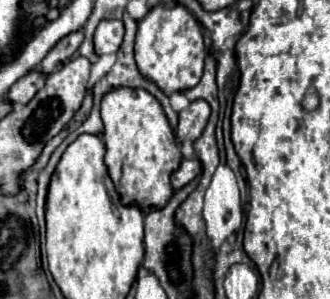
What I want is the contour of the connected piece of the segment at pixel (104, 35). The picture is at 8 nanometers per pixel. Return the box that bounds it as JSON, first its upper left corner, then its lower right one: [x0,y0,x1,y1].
[94,20,124,54]

